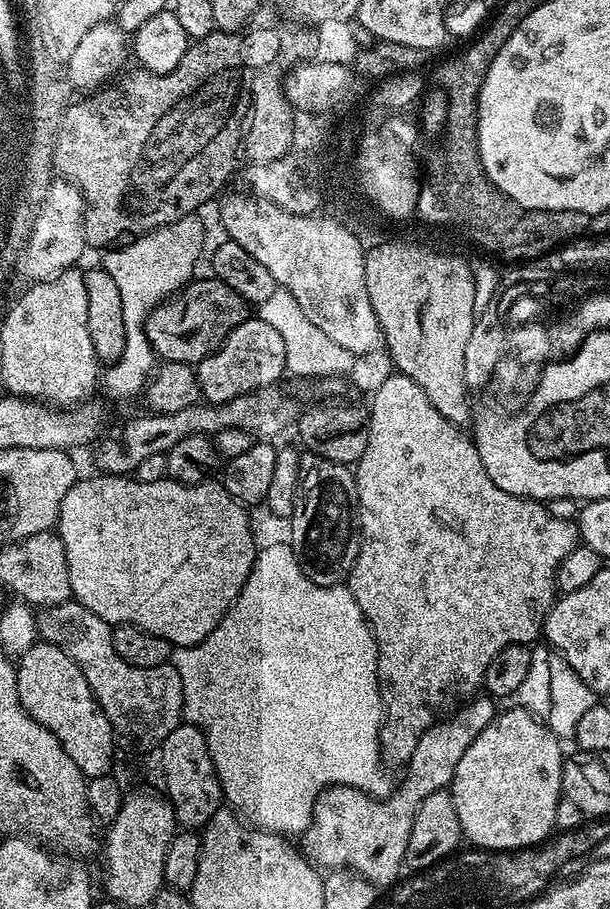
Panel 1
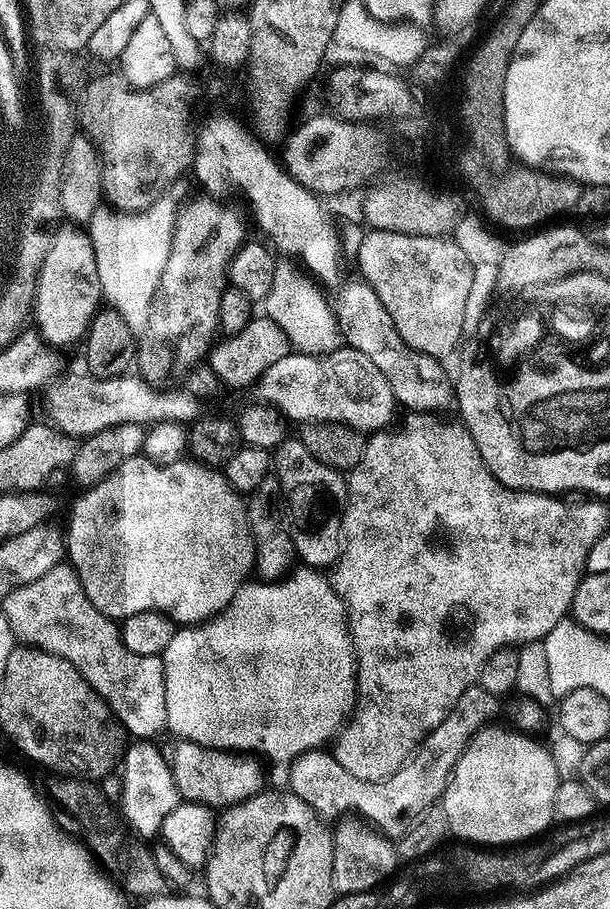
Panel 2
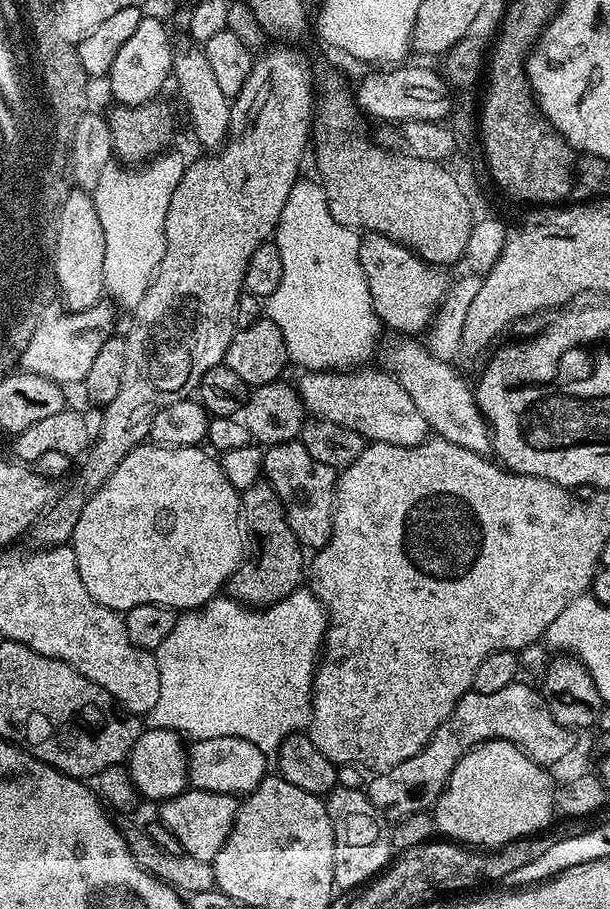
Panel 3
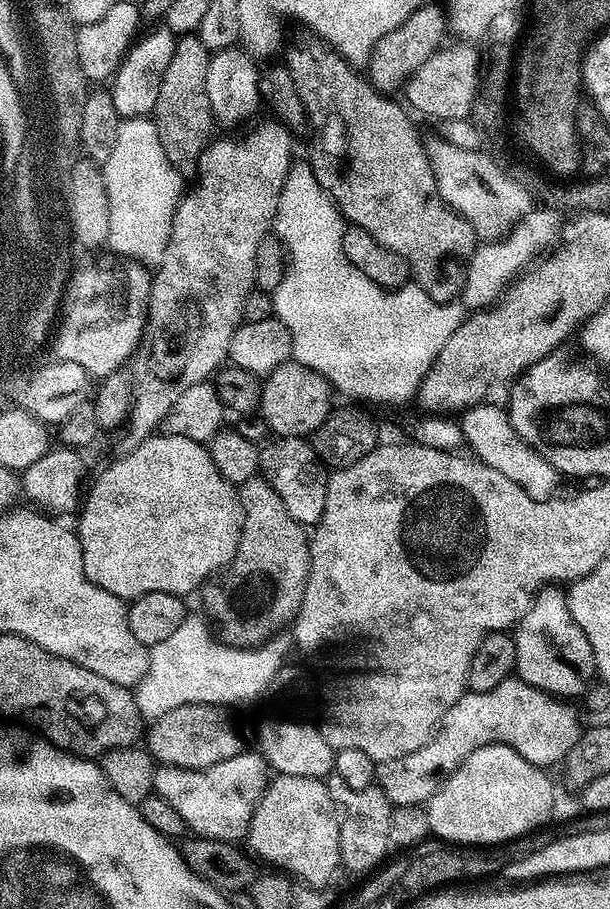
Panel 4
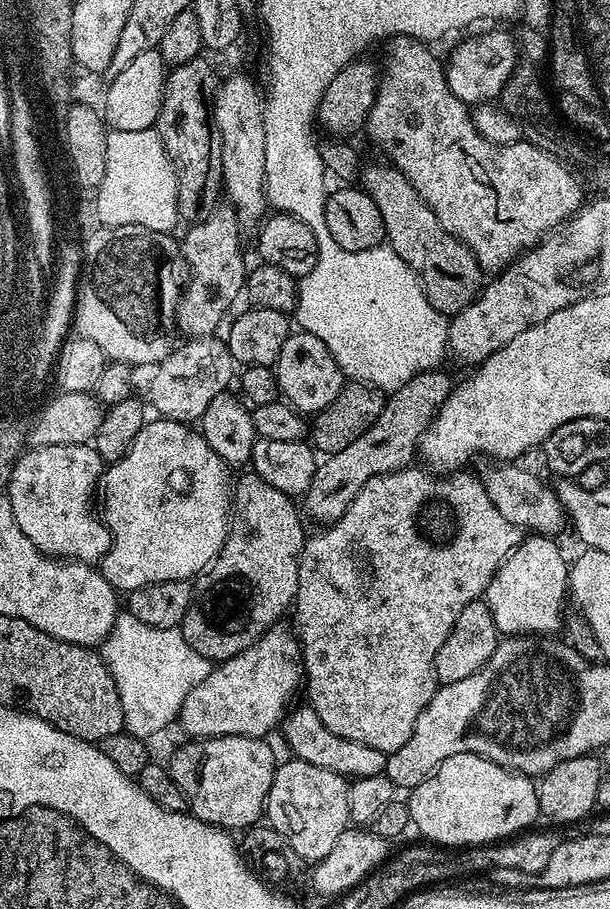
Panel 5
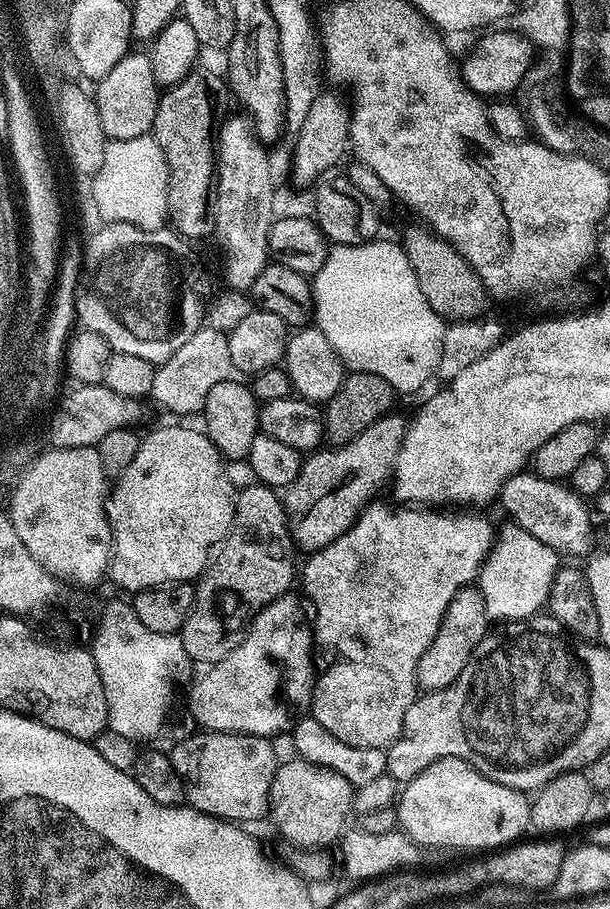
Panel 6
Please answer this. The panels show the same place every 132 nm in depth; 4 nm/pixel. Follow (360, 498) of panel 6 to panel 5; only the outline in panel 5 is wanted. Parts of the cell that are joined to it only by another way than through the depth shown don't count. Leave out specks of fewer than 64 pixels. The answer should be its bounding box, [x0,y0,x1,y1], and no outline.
[322,371,449,520]

